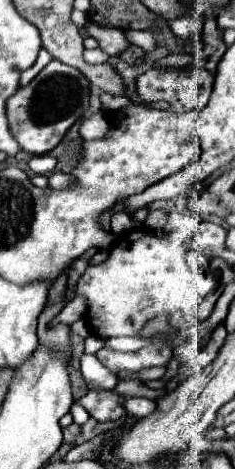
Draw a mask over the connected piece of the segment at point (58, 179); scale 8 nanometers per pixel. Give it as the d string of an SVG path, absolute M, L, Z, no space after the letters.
M55 173L49 177L49 187L53 189L65 189L67 183L71 183L71 175L66 173Z

